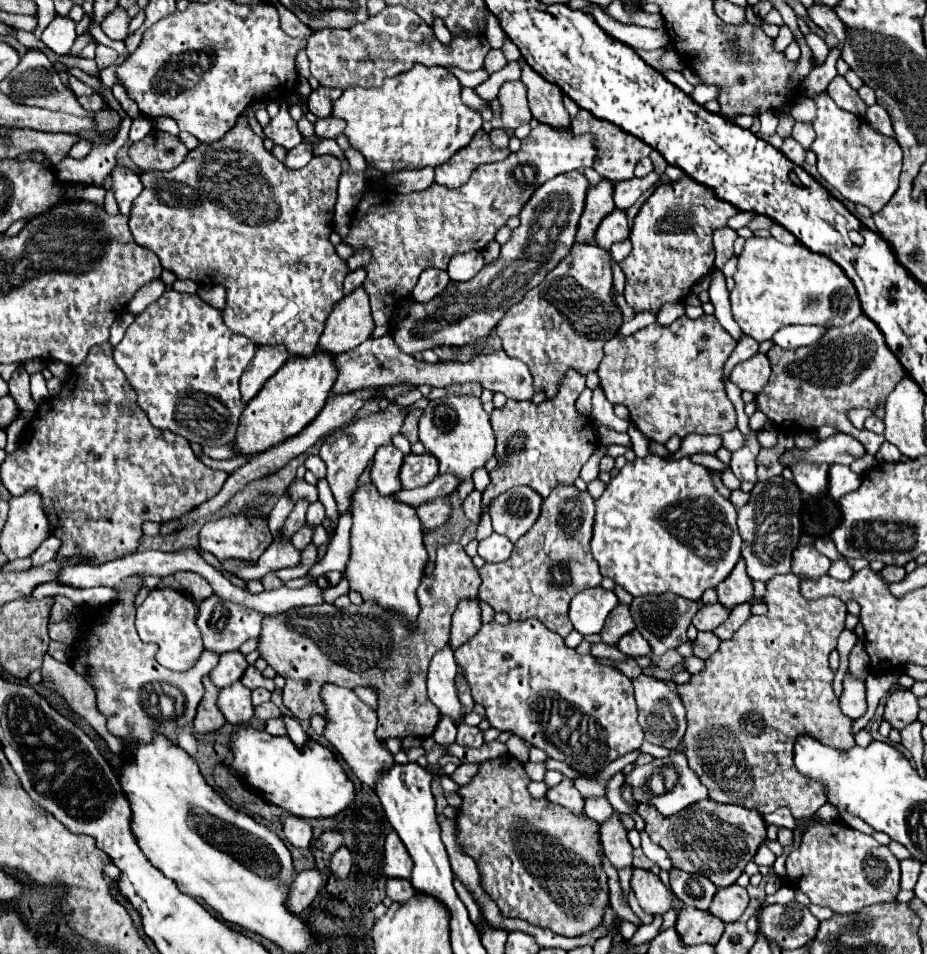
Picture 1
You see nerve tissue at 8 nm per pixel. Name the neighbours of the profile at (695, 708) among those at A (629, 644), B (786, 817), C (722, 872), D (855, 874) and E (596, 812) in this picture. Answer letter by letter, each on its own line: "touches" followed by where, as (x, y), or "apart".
A: apart
B: touches (782, 807)
C: touches (735, 804)
D: touches (804, 816)
E: apart

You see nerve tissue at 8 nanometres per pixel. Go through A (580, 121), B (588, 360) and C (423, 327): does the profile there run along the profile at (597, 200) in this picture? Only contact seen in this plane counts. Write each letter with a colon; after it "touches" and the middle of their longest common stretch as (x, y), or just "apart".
A: touches (609, 179)
B: touches (583, 242)
C: touches (581, 213)

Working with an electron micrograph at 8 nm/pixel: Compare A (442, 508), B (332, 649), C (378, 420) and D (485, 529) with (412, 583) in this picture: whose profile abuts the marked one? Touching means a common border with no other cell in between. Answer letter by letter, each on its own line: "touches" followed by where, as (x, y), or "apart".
A: touches (419, 519)
B: touches (399, 614)
C: touches (351, 496)
D: apart

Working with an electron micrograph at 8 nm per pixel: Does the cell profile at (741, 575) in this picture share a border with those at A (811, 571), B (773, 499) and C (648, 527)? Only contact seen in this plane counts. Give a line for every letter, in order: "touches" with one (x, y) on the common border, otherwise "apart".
A: apart
B: touches (746, 569)
C: touches (729, 573)

